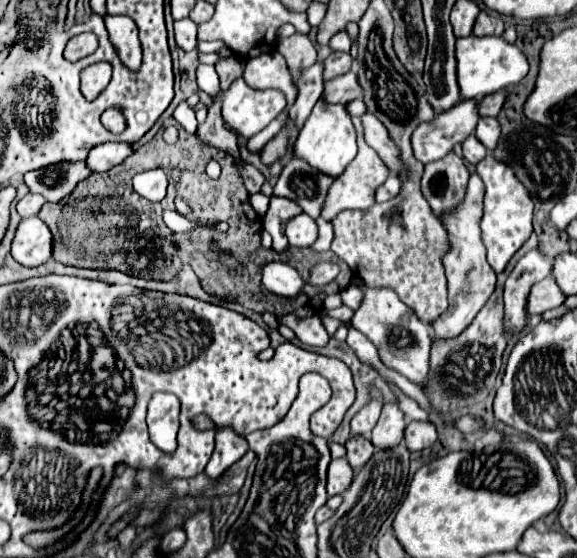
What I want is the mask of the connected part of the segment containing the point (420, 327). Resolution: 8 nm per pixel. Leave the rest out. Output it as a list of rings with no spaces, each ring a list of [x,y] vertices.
[[[357,283],[357,287],[363,291],[363,301],[361,307],[351,317],[351,327],[361,331],[379,349],[379,355],[383,357],[383,363],[387,367],[403,373],[415,385],[423,387],[423,381],[429,373],[429,347],[431,347],[429,327],[403,301],[399,301],[399,309],[395,309],[395,297],[393,303],[389,297],[395,295],[391,293],[391,289],[371,289],[365,283]]]

